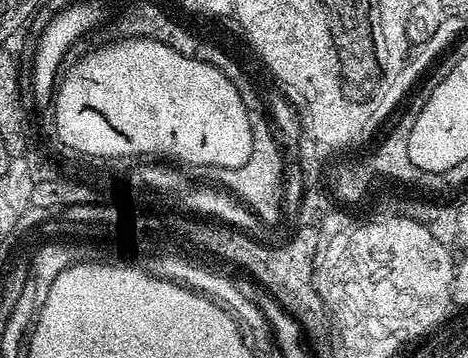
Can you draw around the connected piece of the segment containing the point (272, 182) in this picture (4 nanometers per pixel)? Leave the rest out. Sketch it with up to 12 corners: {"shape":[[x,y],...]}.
{"shape":[[227,51],[203,55],[237,87],[247,108],[253,151],[219,181],[275,223],[280,142],[268,136],[259,101]]}

